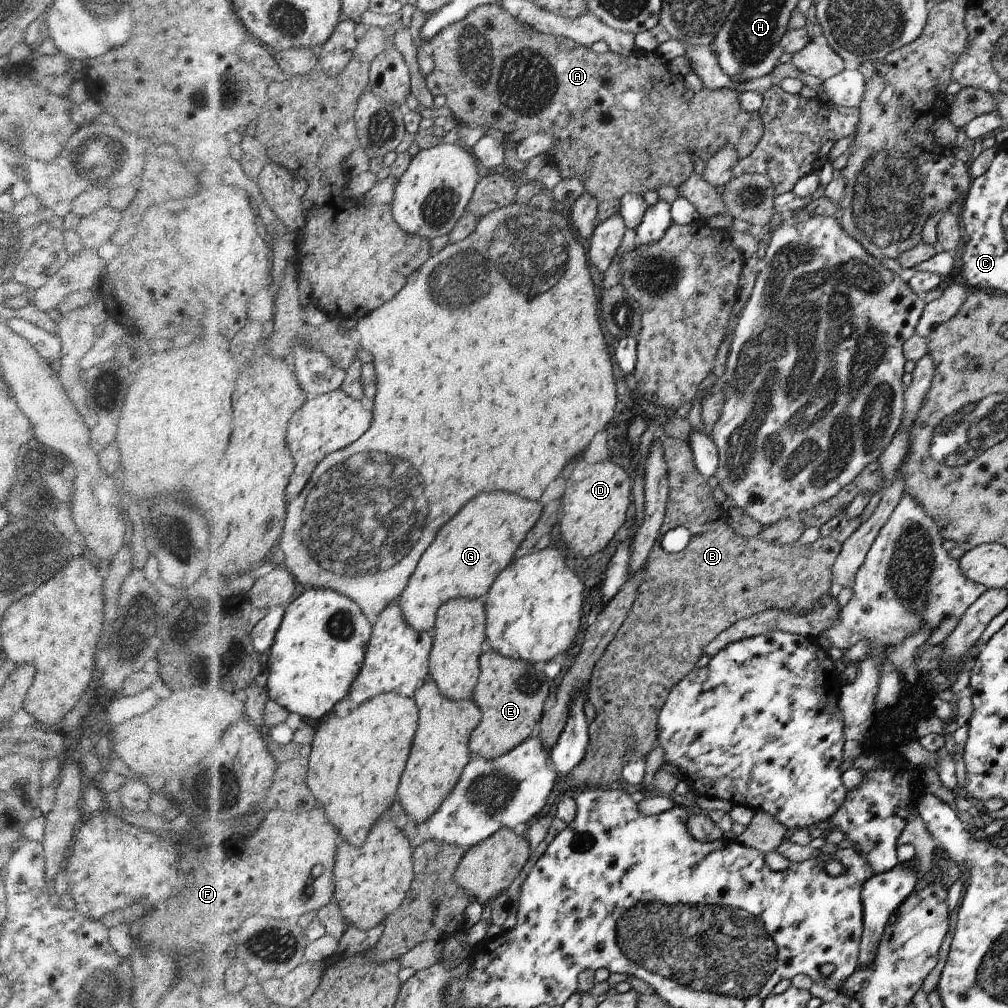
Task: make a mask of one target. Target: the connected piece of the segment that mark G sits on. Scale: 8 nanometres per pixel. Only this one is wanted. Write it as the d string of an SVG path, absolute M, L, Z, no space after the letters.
M506 492L474 498L474 502L442 530L438 542L426 551L413 580L401 596L407 621L416 630L434 632L437 616L447 602L458 597L484 598L496 576L512 562L522 540L541 518L540 512L540 502L528 502Z

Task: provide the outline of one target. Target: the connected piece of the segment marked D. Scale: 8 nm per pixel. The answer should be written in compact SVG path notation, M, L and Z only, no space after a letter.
M609 459L598 464L576 464L560 498L563 510L560 519L561 538L570 552L580 558L588 558L607 548L618 528L627 519L626 511L632 502L632 481L632 476L628 476L618 464Z

